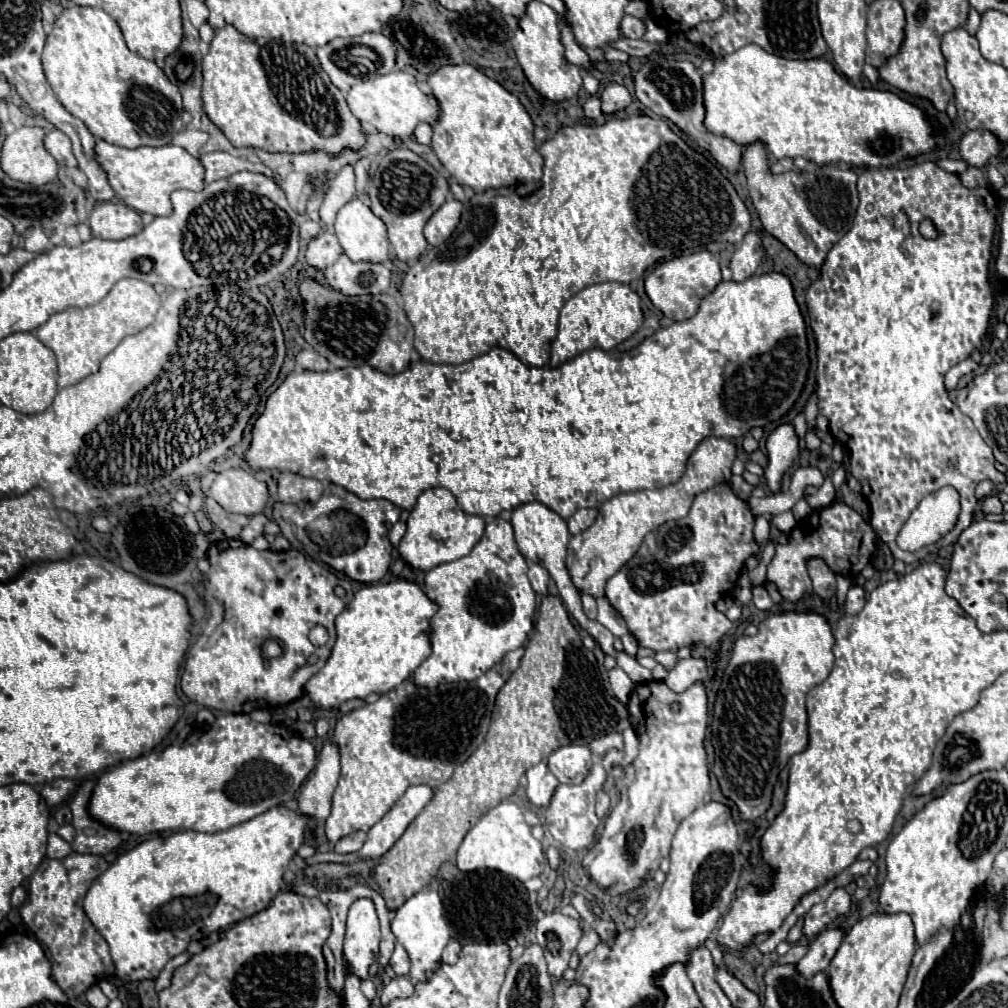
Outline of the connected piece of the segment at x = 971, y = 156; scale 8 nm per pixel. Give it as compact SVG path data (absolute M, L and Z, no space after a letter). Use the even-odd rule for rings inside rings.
M971 130L961 138L959 144L961 150L961 158L969 164L969 166L977 166L977 168L985 168L985 164L989 162L989 158L997 156L1001 150L1001 144L997 142L997 138L987 132L987 130Z

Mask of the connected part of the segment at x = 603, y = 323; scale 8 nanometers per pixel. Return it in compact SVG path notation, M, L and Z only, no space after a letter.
M603 282L587 286L581 292L577 292L561 310L559 334L551 344L551 366L557 368L563 362L581 354L583 350L613 350L617 344L633 336L641 324L643 314L639 306L639 296L627 284Z

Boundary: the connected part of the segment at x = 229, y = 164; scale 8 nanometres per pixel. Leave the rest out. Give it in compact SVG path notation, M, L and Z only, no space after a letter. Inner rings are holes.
M227 152L203 154L203 156L199 156L199 160L205 166L205 182L207 184L211 184L215 180L221 180L221 178L229 178L231 174L243 172L243 170L247 170L247 172L259 172L259 174L265 174L265 176L277 180L275 172L269 170L267 166L257 164L257 162L249 162L245 158L235 158L235 156L227 154Z

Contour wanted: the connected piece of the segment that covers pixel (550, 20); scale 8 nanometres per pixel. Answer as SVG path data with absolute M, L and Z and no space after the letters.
M531 2L527 6L527 14L519 20L519 28L515 36L511 38L515 56L519 60L519 66L523 68L529 84L547 100L551 102L563 102L569 98L575 98L581 88L581 72L577 66L569 64L563 56L565 48L561 44L559 36L559 18L557 14L543 2Z

